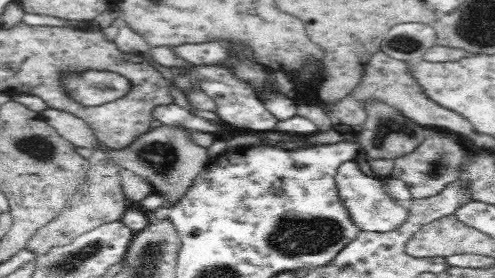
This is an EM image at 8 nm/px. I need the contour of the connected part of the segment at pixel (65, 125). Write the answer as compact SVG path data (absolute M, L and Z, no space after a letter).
M50 108L43 109L41 116L47 124L57 130L75 148L97 150L97 145L94 144L93 132L86 127L81 119L69 113Z

